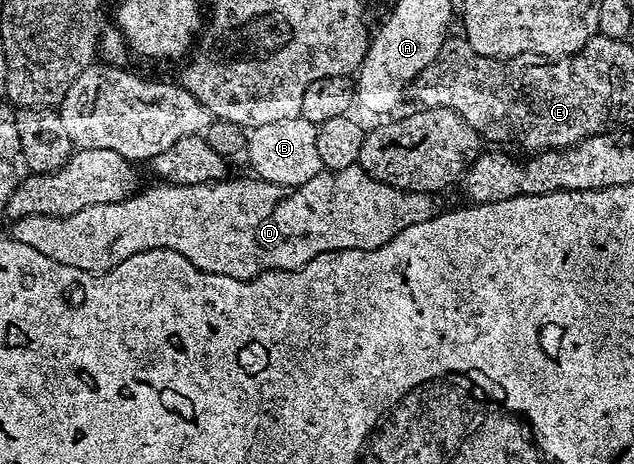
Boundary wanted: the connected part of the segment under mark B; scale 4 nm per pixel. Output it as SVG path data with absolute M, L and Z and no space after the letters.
M297 116L281 119L277 123L261 123L261 127L247 134L245 158L255 168L254 176L276 187L294 187L309 183L318 173L324 172L321 155L317 155L317 131L319 126L309 119Z

